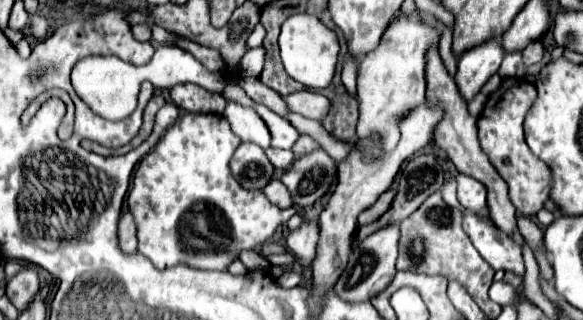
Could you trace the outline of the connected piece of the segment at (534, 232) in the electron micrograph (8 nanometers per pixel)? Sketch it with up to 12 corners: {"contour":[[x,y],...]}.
{"contour":[[518,218],[518,228],[532,248],[542,276],[552,282],[544,252],[544,232],[530,218]]}

